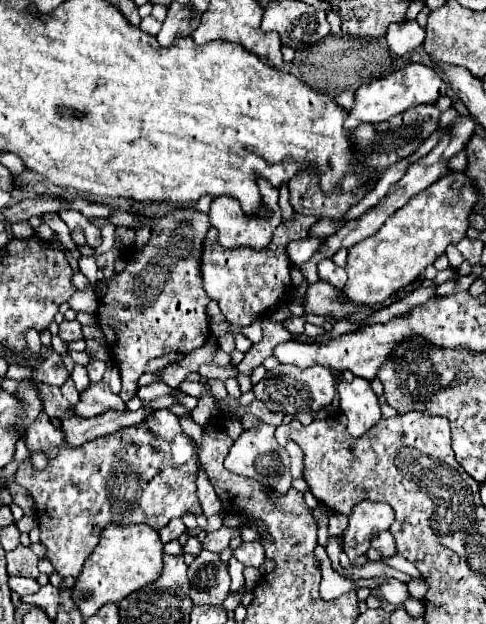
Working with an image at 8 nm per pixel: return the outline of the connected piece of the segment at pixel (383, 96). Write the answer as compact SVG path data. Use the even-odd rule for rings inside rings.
M409 64L409 66L405 66L405 68L397 70L397 72L391 72L391 74L383 76L383 78L375 78L369 84L363 84L357 90L355 106L349 110L349 116L345 120L345 128L355 130L363 122L373 122L373 124L385 122L391 116L401 114L409 106L437 102L437 98L443 96L445 90L447 90L445 82L441 80L441 76L433 68L429 68L425 64Z

